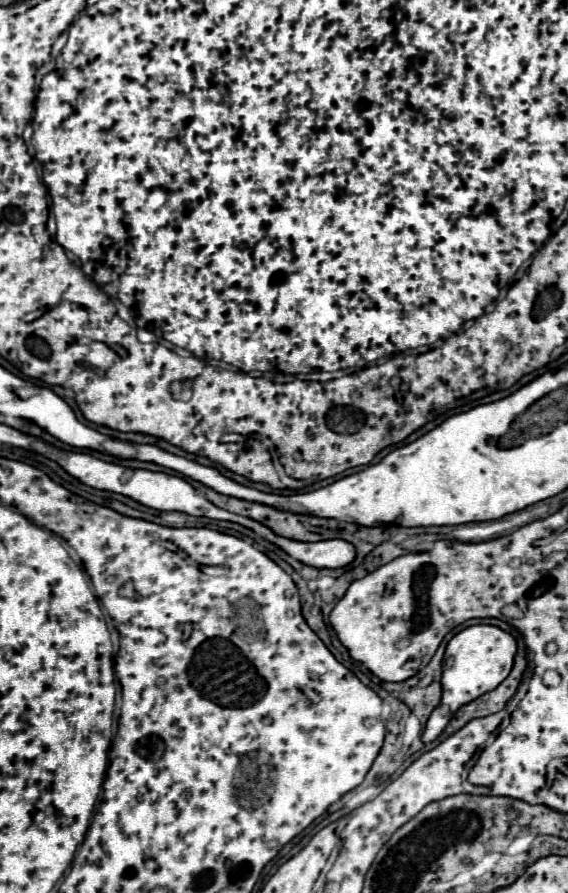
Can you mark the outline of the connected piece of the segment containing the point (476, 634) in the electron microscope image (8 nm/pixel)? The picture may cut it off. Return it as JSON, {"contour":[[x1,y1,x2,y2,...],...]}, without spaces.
{"contour":[[479,623,479,625,471,625,471,627,465,627,463,631,459,631,447,643,445,655,443,655,445,669,441,676,441,705,429,715,429,719,425,723,425,731,421,735,423,743,431,743,433,739,437,739,439,733,449,723,449,719,453,717,453,713,461,705,477,699,479,695,483,695,487,691,493,691,511,673,515,653,517,653,515,637,495,625]]}

